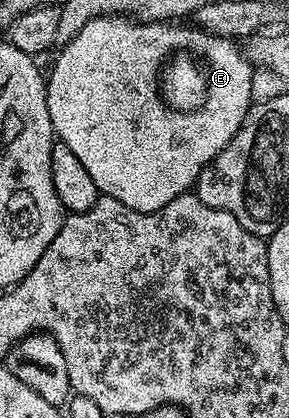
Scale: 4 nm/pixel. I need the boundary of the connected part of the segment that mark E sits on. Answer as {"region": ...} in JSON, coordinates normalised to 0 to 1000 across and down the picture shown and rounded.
{"region":[[[363,38],[322,43],[277,67],[239,100],[211,112],[215,124],[187,153],[159,199],[159,246],[166,278],[187,299],[197,337],[211,347],[249,354],[263,383],[291,392],[304,421],[332,440],[343,467],[415,478],[471,510],[519,512],[595,486],[630,464],[668,457],[706,392],[720,392],[765,359],[792,344],[803,325],[817,325],[844,278],[872,242],[872,191],[882,179],[872,151],[830,117],[820,98],[727,84],[696,67],[668,72],[644,57],[592,57],[578,53],[488,53],[450,38]]]}

